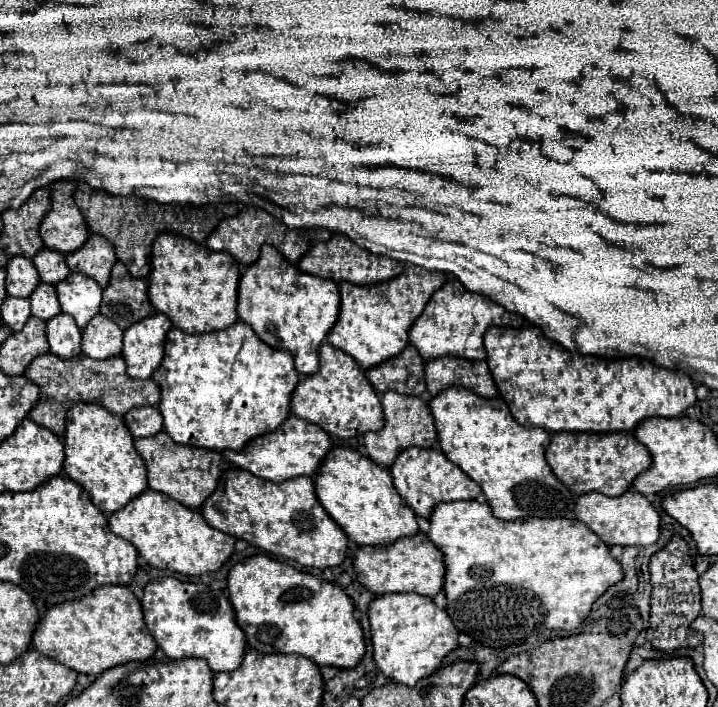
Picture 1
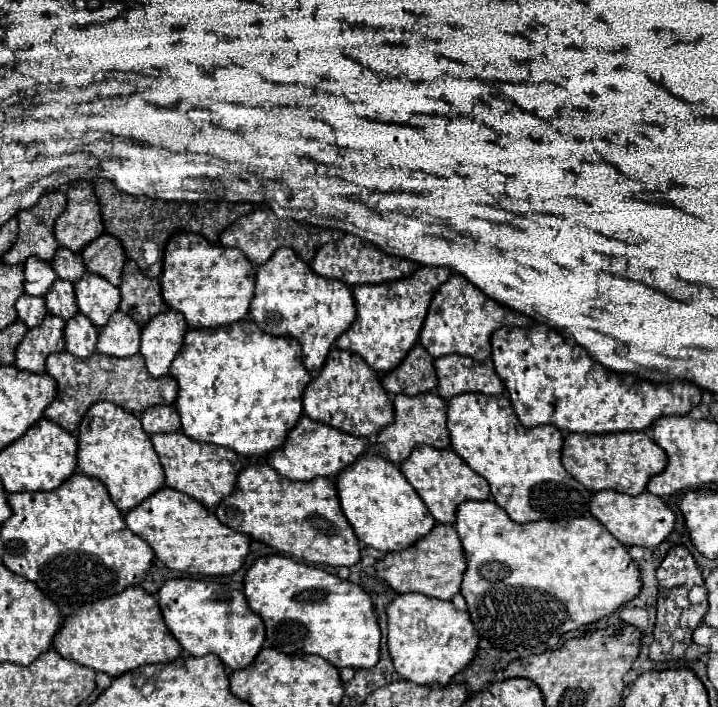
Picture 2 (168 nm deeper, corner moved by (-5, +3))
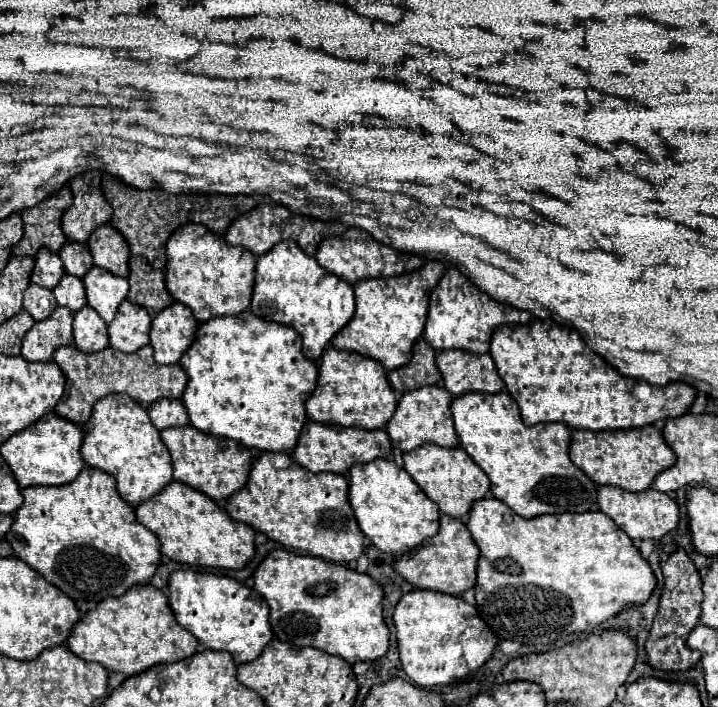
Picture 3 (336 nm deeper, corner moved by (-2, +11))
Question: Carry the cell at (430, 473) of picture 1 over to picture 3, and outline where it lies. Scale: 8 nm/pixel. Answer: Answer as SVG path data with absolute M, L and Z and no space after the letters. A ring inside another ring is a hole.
M423 444L411 452L405 452L403 460L405 470L421 486L421 490L439 504L439 510L443 514L449 514L453 518L467 516L473 502L485 498L485 494L489 492L487 474L469 458L469 454L461 446L443 448L437 444Z

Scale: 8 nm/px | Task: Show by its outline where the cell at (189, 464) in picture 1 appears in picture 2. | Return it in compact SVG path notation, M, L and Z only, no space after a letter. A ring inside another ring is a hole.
M172 432L172 434L154 434L152 438L154 450L160 458L160 464L164 468L164 484L168 488L180 490L206 508L216 506L224 496L228 496L234 490L236 476L244 468L244 462L234 450L216 446L216 444L202 444L196 440L190 440L182 432Z

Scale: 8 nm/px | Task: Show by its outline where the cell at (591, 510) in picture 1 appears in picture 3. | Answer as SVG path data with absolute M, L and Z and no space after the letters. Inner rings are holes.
M601 486L599 496L597 496L597 504L599 504L599 510L605 512L609 518L613 518L613 522L619 528L623 528L631 540L647 540L647 538L657 540L657 538L663 538L679 522L677 502L669 494L659 492L655 488L649 488L641 494L633 494L633 492L621 490L617 486Z

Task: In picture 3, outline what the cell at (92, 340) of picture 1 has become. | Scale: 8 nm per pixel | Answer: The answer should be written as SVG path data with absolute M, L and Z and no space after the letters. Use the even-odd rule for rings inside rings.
M125 300L119 306L115 320L109 324L109 344L115 350L135 352L149 344L151 332L151 316L139 304Z

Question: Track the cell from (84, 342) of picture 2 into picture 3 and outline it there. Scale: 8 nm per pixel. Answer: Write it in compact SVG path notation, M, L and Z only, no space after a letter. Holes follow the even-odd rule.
M91 306L81 308L81 312L75 312L73 334L75 346L83 352L99 352L109 346L107 324Z

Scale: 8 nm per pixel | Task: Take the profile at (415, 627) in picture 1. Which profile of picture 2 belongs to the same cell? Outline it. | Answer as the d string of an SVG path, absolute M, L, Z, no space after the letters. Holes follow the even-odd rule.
M398 594L386 608L388 652L396 672L414 684L448 684L476 654L478 634L470 616L456 610L452 602L428 598L424 594Z

